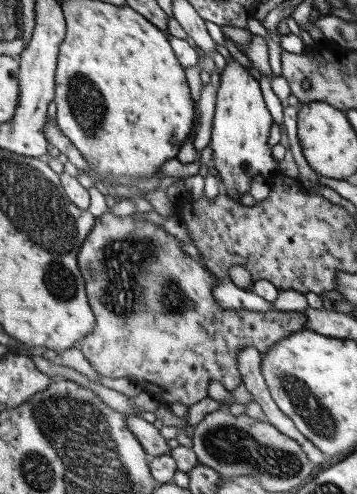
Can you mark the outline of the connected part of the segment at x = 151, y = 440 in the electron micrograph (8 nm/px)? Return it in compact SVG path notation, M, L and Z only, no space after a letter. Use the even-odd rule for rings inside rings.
M126 417L128 431L134 435L134 439L140 443L144 453L154 459L154 457L172 457L172 449L168 447L168 441L160 437L160 431L154 429L154 425L146 423L142 417Z

